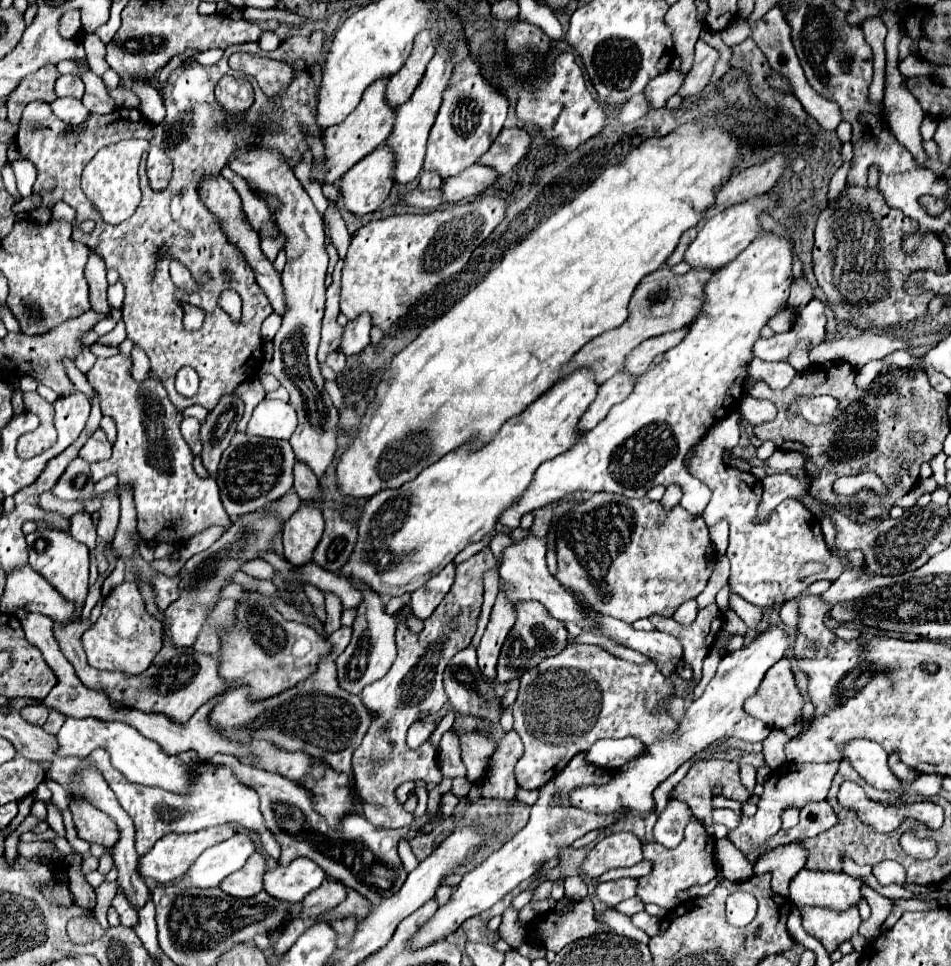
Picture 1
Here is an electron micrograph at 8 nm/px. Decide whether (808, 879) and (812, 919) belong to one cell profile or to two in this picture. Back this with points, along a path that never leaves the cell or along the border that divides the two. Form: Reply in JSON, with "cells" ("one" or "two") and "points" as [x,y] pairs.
{"cells":"two","points":[[800,909],[819,907],[820,909],[834,910],[834,913],[846,913],[847,910],[857,908]]}

